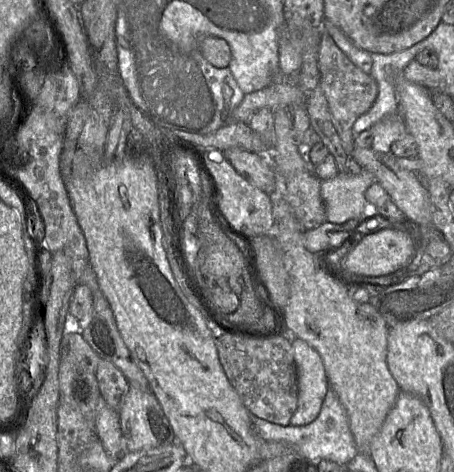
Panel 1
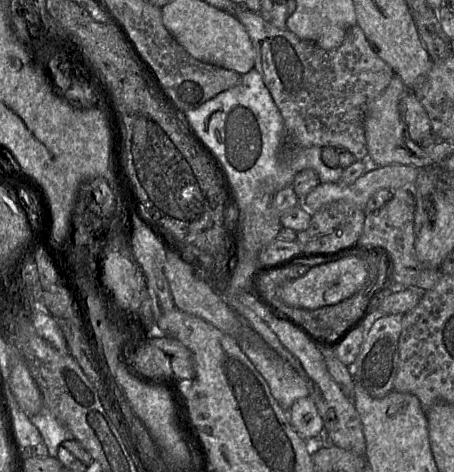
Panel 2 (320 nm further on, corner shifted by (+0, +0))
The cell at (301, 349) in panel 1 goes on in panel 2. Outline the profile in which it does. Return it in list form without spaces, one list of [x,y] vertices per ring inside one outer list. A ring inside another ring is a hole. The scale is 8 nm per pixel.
[[[310,396],[299,398],[292,404],[289,421],[295,431],[308,442],[314,442],[323,434],[323,418]]]

